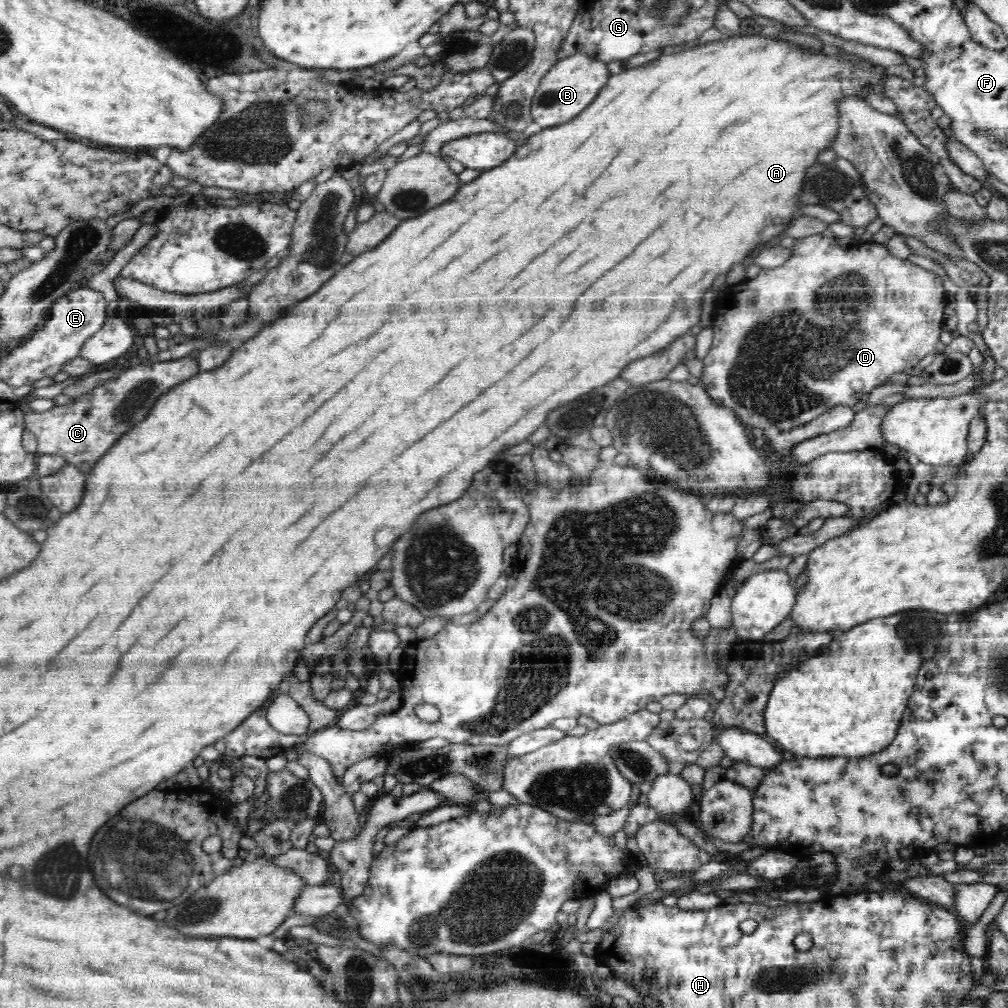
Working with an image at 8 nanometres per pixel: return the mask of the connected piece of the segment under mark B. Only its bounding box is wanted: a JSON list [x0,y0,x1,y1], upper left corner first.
[531,52,612,129]

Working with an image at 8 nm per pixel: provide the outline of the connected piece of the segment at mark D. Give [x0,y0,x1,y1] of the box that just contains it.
[699,234,946,433]

